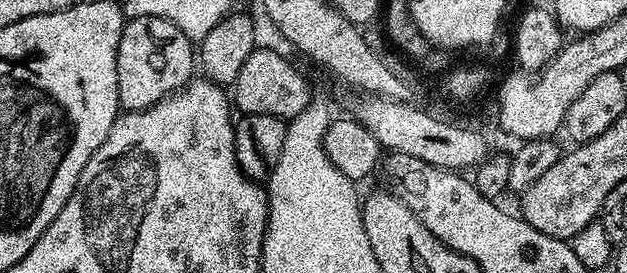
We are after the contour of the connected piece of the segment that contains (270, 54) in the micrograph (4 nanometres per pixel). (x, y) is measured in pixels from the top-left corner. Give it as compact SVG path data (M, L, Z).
M256 48L253 52L249 52L241 72L237 72L237 80L233 87L234 109L243 116L264 114L290 120L298 116L312 100L313 94L307 87L302 72L285 55L263 48Z

